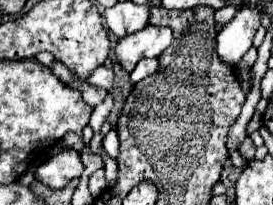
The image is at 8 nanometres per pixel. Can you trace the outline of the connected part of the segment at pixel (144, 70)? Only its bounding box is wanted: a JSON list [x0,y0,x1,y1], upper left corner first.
[131,58,159,84]

